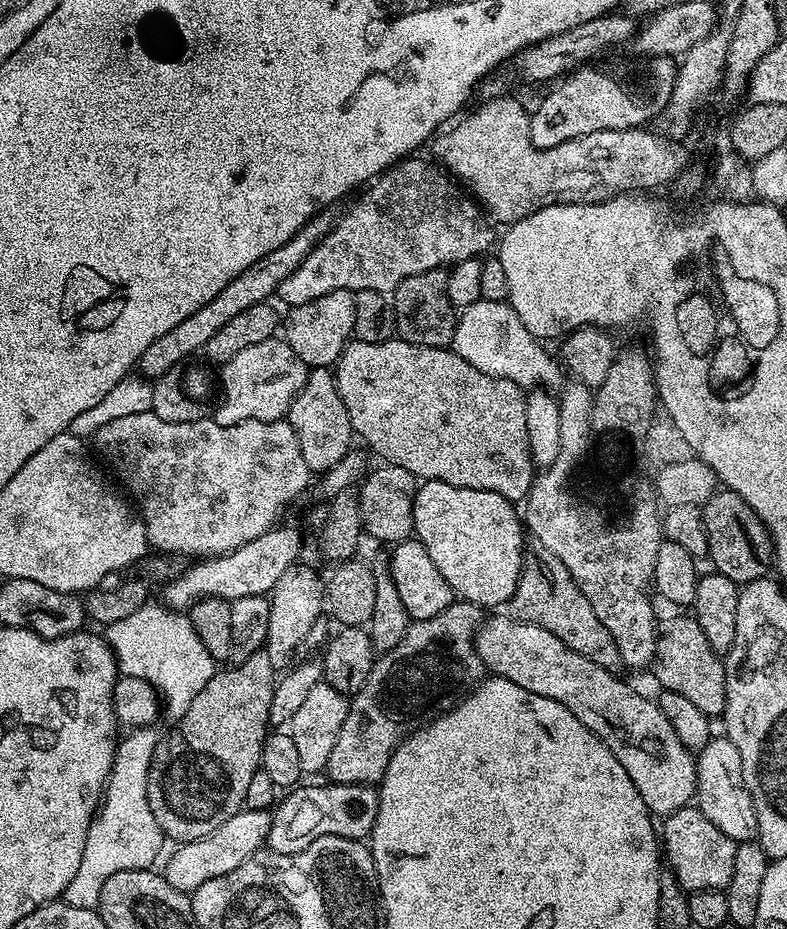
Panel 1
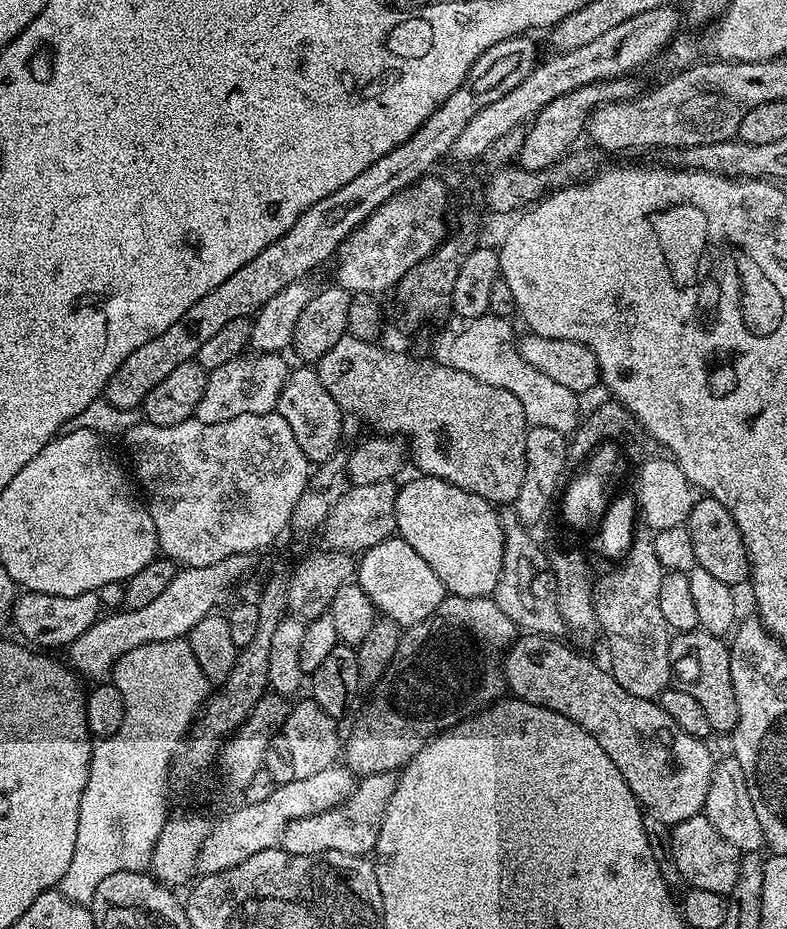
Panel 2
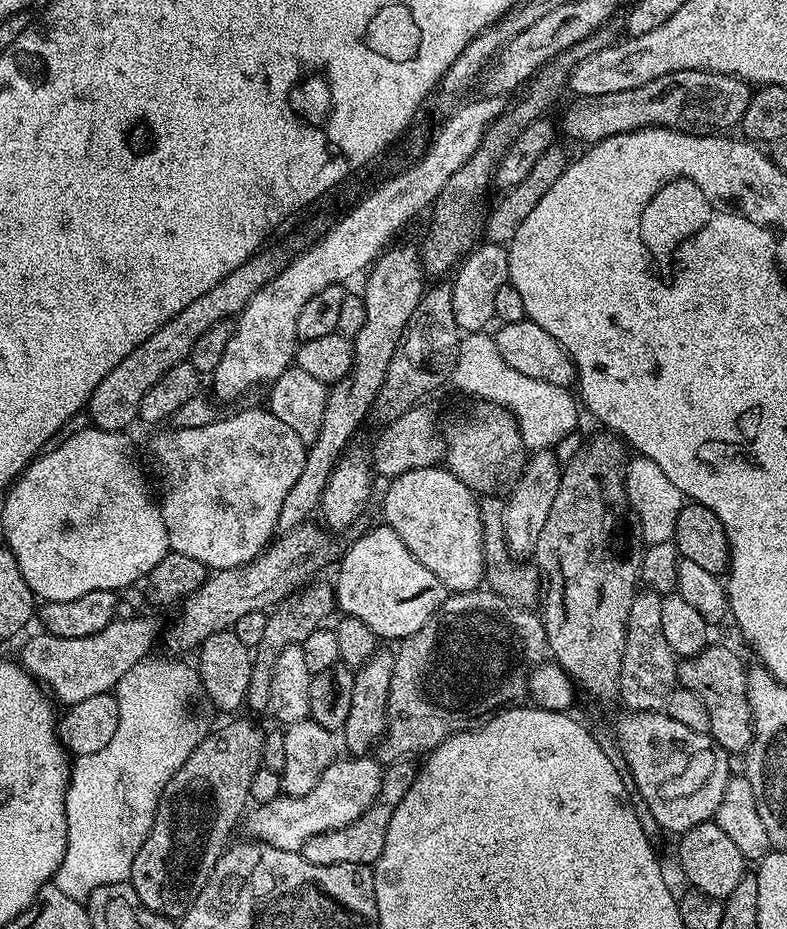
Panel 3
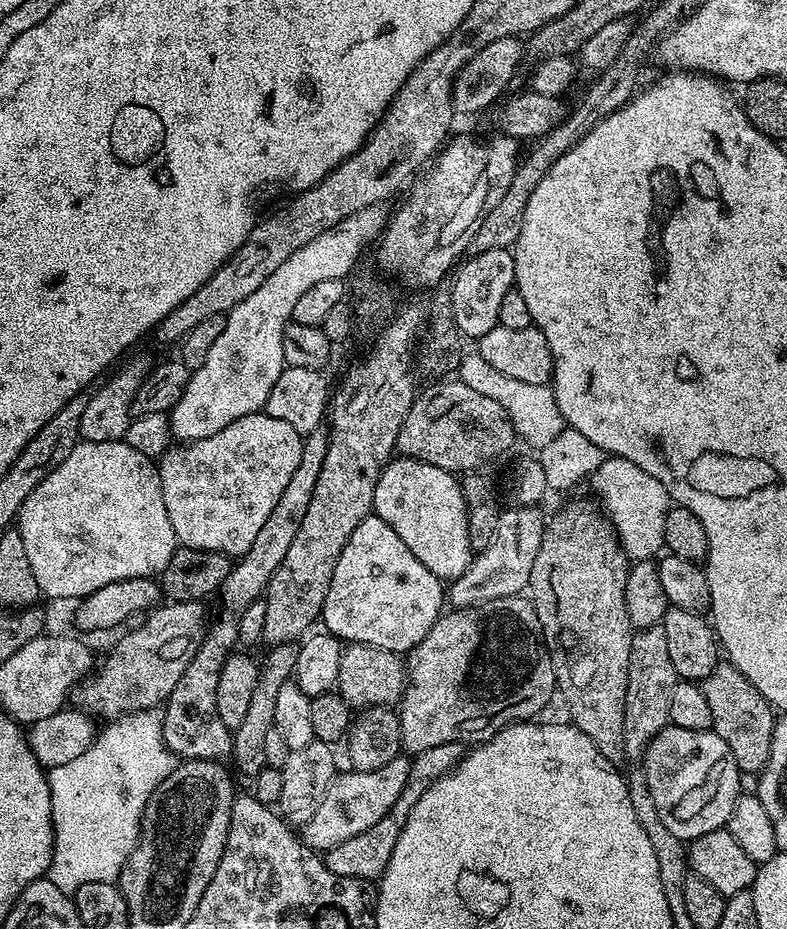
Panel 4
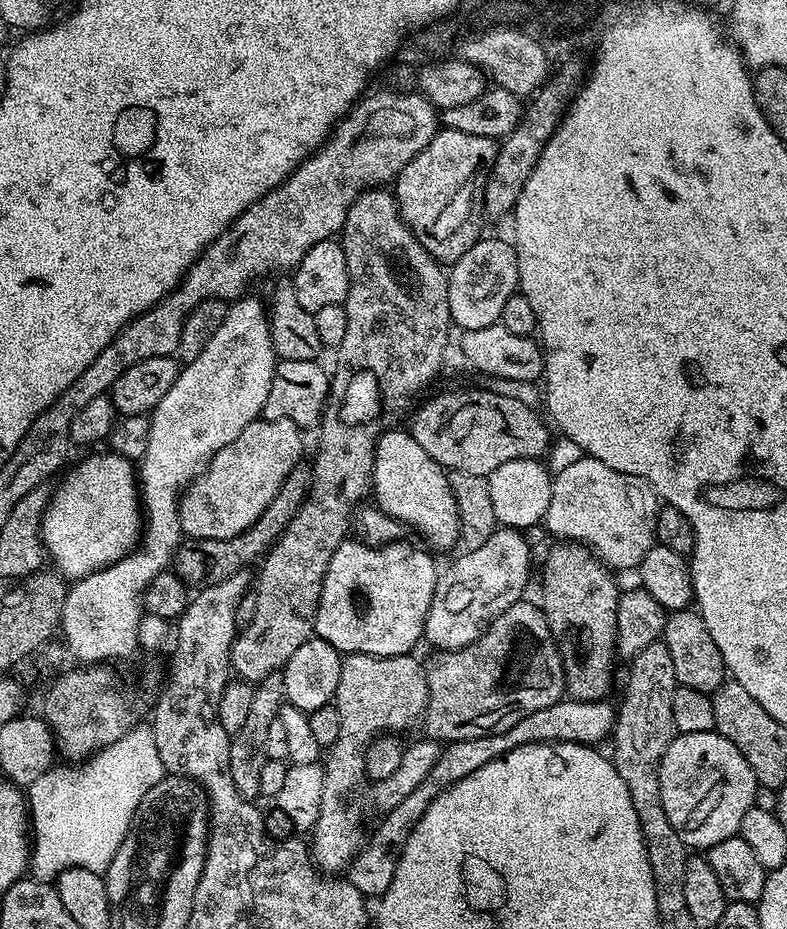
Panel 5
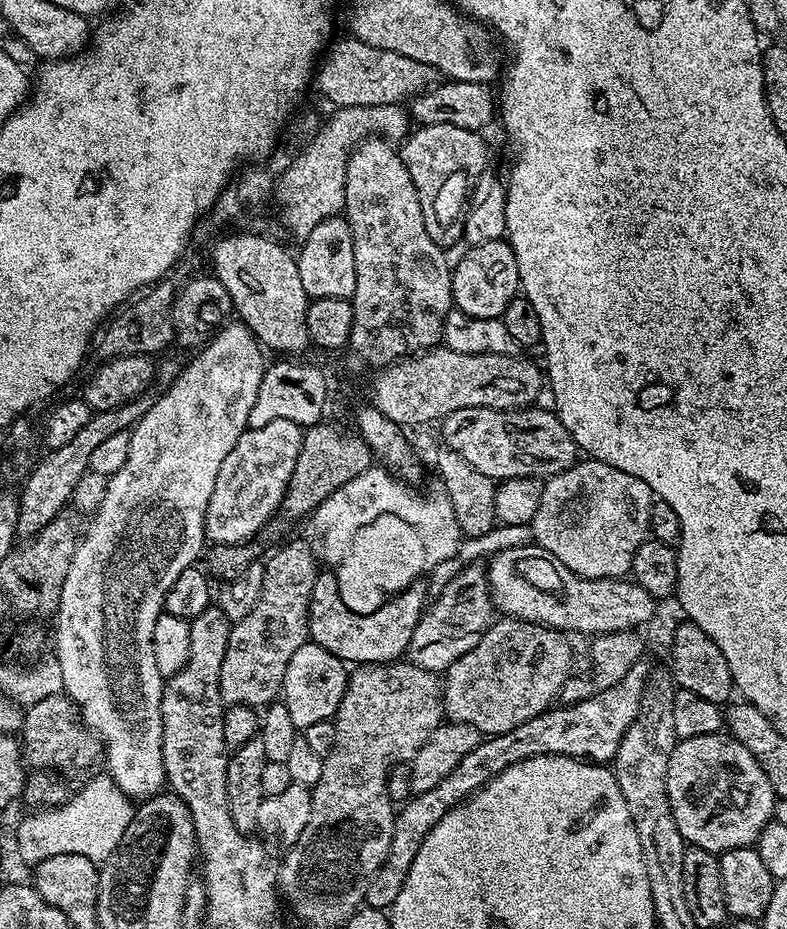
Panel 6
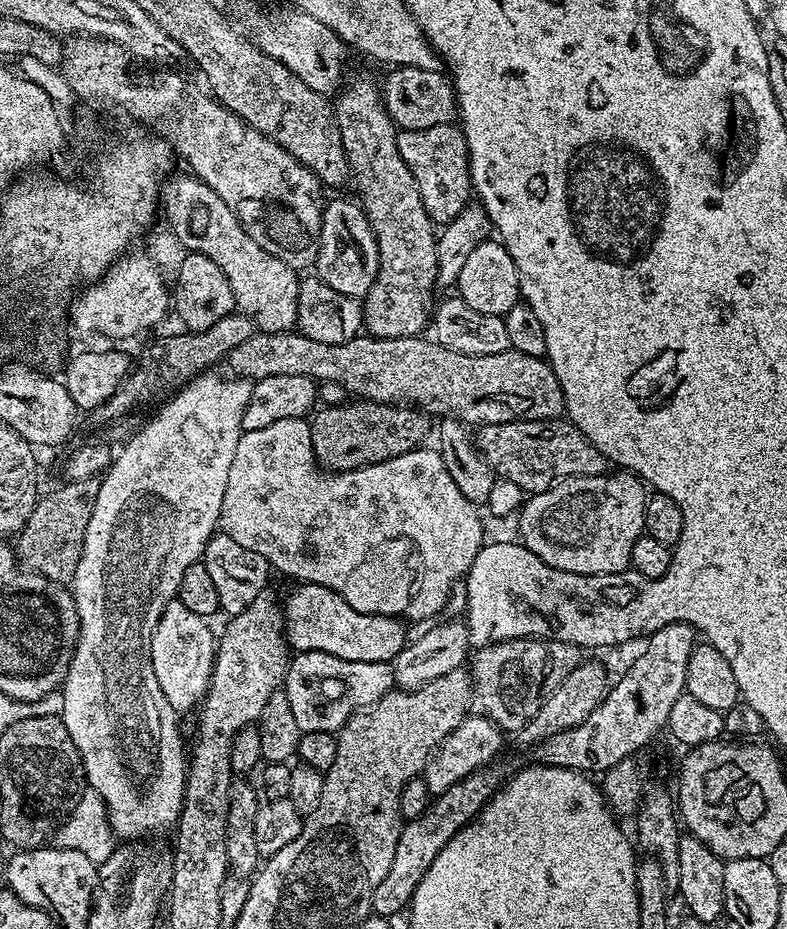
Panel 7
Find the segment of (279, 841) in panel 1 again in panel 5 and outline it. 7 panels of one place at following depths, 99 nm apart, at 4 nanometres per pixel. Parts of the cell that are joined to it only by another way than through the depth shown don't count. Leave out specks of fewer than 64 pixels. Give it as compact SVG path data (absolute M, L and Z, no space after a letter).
M561 698L557 704L546 706L546 710L534 710L534 714L526 714L510 730L502 734L490 734L482 738L473 740L454 740L451 741L441 751L438 762L430 774L398 806L393 812L387 813L383 817L384 821L376 828L376 833L367 837L366 843L357 856L352 860L352 865L346 869L346 878L356 889L365 896L365 898L379 898L383 896L384 891L390 886L394 878L396 863L400 860L400 855L404 853L406 842L414 830L414 826L426 814L430 802L438 798L450 786L454 786L466 774L474 774L486 762L490 762L499 756L505 756L510 750L518 746L527 744L557 744L558 742L574 742L578 744L587 744L589 746L600 746L600 743L607 741L612 735L612 729L616 727L617 709L612 708L607 699L596 701L580 701L571 698Z

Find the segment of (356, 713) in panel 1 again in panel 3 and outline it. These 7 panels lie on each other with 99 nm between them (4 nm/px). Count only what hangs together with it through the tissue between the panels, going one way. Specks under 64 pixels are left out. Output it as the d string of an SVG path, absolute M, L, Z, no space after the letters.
M491 590L445 595L442 606L426 622L426 626L399 641L395 649L394 678L390 678L388 727L378 745L379 759L395 762L420 755L423 757L434 751L446 738L477 727L478 722L519 701L516 699L528 691L532 669L545 659L547 647L544 621L535 611L511 604Z

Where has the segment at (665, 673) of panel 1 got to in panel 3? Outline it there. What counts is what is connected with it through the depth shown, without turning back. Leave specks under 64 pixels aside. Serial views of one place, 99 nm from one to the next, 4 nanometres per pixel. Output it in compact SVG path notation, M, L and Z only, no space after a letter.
M713 643L697 656L681 659L678 664L679 687L702 698L706 714L710 714L708 732L713 740L729 754L743 754L752 744L752 711L748 701L748 668L736 652Z

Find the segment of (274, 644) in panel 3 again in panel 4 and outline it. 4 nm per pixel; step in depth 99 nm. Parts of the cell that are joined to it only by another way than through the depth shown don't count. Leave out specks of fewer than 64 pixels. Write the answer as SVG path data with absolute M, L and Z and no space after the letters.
M294 642L273 645L266 658L261 659L258 683L254 686L253 696L250 698L249 707L240 726L233 731L232 737L232 759L240 773L254 778L266 766L265 746L266 734L272 727L275 727L274 711L275 699L281 686L289 683L295 673L298 660L298 646Z

